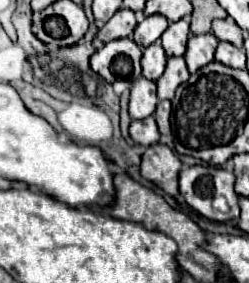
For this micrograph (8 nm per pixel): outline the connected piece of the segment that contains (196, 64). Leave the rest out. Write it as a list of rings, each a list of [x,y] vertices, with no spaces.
[[[205,33],[205,35],[191,35],[187,41],[187,51],[185,51],[185,61],[189,71],[197,71],[203,65],[213,61],[213,53],[217,47],[217,37],[213,33]]]

